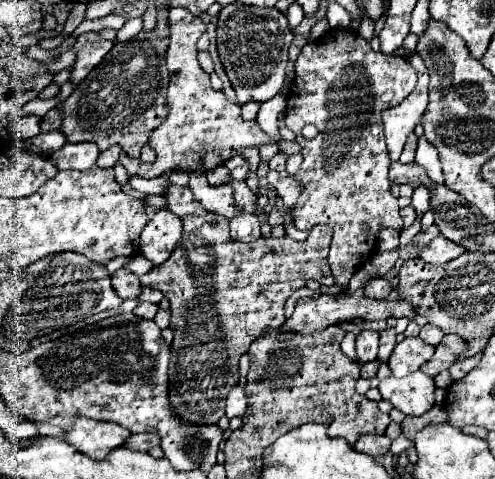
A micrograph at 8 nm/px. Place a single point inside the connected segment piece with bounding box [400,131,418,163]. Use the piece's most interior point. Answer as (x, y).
(410, 148)

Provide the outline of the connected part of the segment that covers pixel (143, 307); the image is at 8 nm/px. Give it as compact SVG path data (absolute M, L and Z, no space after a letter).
M138 303L132 313L138 315L138 317L142 317L142 319L154 319L156 311L158 311L156 303Z

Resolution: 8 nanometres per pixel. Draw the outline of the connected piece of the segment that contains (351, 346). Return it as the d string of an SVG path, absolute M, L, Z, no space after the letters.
M348 333L348 335L344 337L344 343L342 343L342 351L346 353L346 357L348 357L350 361L358 363L358 355L356 355L356 337L354 337L354 333Z

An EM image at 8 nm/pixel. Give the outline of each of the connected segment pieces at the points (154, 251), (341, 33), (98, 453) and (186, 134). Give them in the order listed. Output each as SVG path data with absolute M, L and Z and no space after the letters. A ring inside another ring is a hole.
M158 211L140 235L140 251L154 265L162 265L182 237L182 223L172 211Z
M330 29L320 39L308 43L296 59L296 79L288 91L288 107L284 113L286 127L296 135L300 143L300 153L304 157L294 179L302 185L302 195L292 207L292 219L296 229L310 231L314 225L330 225L334 229L330 245L330 271L334 275L334 285L348 291L348 283L354 273L378 251L378 231L396 229L402 231L402 217L398 199L390 191L390 157L384 141L382 111L400 105L416 87L414 67L398 55L384 55L372 51L370 43L350 29ZM304 125L316 125L318 135L314 139L302 137Z
M74 417L74 425L66 431L66 441L92 459L106 459L116 447L124 447L132 433L126 427L106 421Z
M172 7L170 9L170 47L166 53L168 71L170 71L170 87L168 87L170 115L166 117L162 127L152 131L150 147L156 151L158 159L154 163L142 163L140 165L138 175L144 179L160 177L168 169L180 169L180 171L188 171L188 173L192 173L192 171L206 173L206 171L216 169L218 165L224 165L230 157L240 155L246 147L260 147L260 145L274 141L260 129L260 125L256 121L244 121L240 115L240 107L230 103L222 91L212 89L210 75L202 71L202 67L198 65L198 59L196 59L196 53L198 53L196 43L204 31L206 31L204 21L196 15L192 15L188 9L184 9L184 7Z

